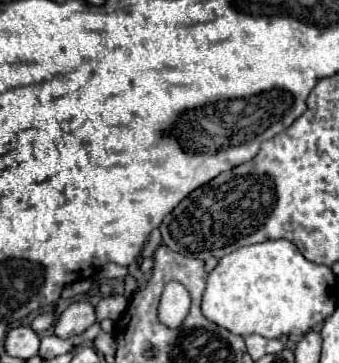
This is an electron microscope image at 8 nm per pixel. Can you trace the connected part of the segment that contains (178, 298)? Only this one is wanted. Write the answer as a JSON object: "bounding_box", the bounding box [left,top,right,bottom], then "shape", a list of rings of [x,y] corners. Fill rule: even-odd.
{"bounding_box":[159,282,191,328],"shape":[[[169,282],[161,296],[159,320],[169,328],[177,328],[183,324],[189,312],[189,306],[191,306],[191,298],[185,286],[181,286],[179,282]]]}

